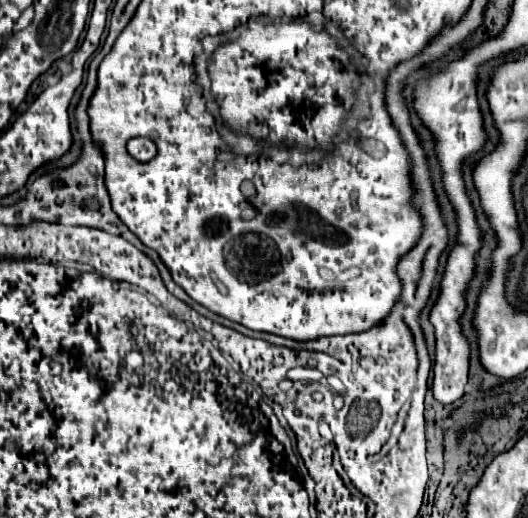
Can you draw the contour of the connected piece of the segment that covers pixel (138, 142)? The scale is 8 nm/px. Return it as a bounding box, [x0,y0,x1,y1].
[126,138,156,160]

